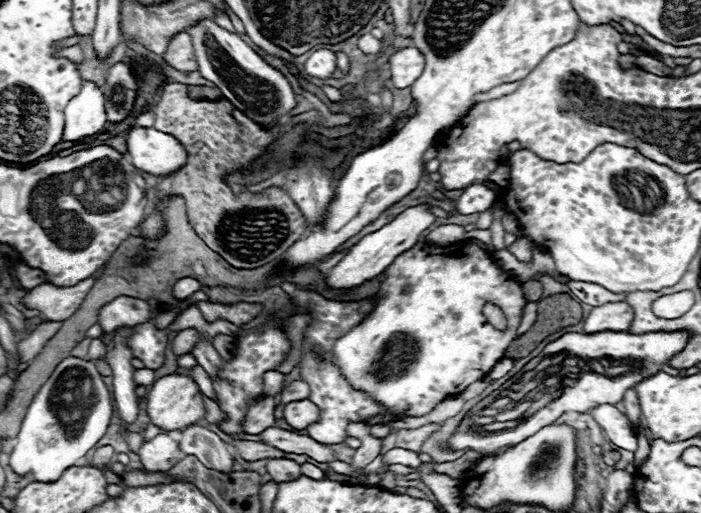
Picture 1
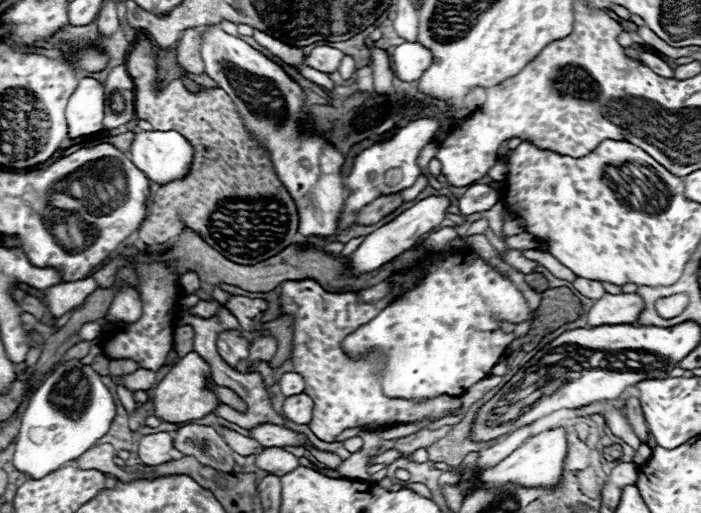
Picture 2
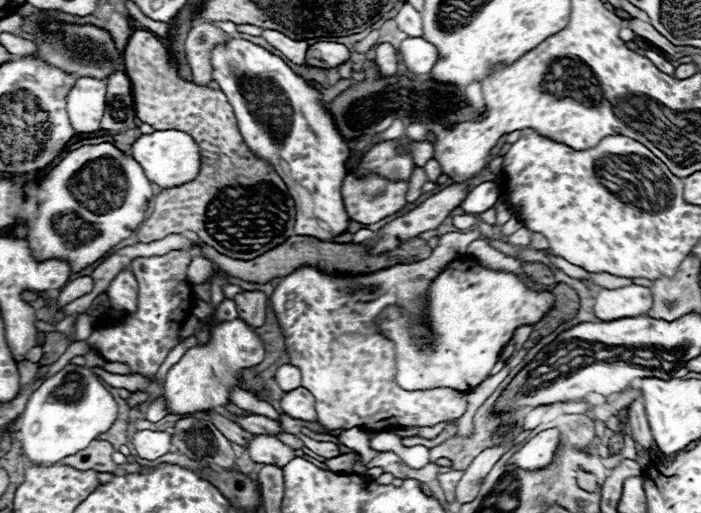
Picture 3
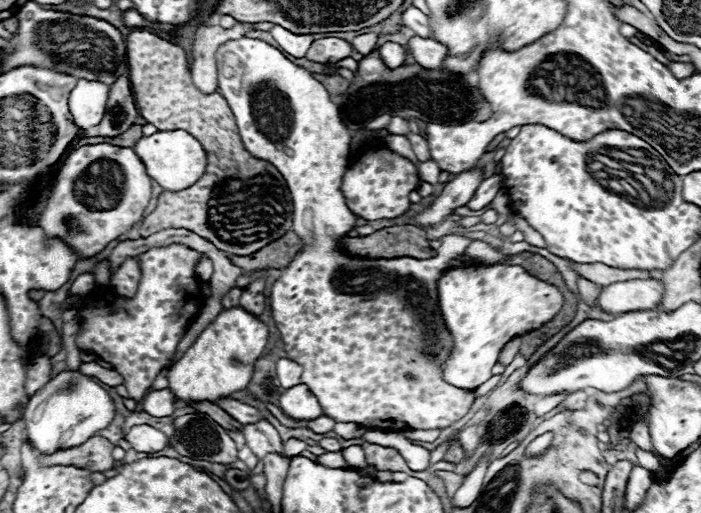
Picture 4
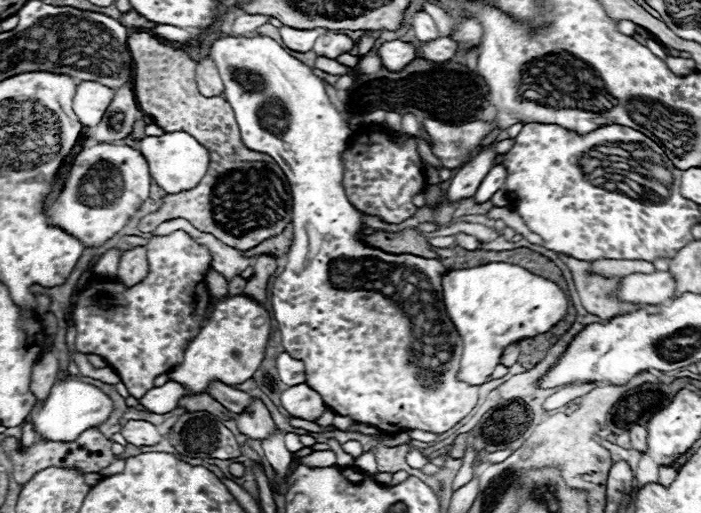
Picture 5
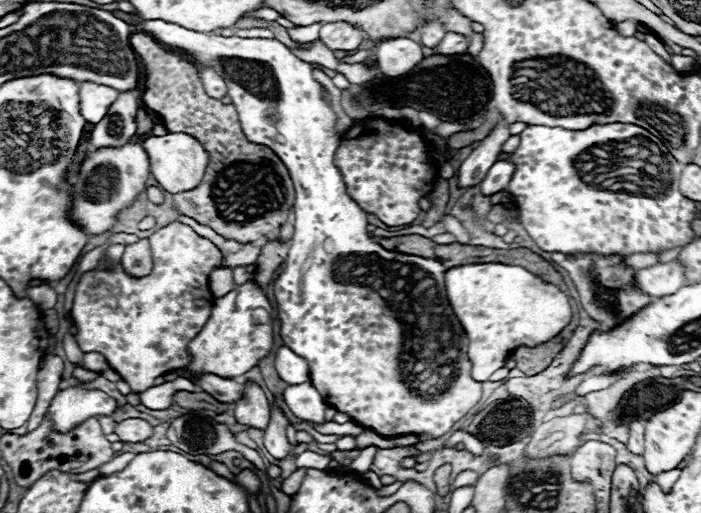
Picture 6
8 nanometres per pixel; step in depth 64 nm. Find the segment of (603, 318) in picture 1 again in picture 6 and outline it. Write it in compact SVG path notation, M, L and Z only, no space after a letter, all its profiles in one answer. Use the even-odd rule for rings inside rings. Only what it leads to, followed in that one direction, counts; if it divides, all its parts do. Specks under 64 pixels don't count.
M672 260L670 264L654 264L652 268L644 268L634 274L634 286L650 298L670 296L678 292L682 284L684 270L676 260Z

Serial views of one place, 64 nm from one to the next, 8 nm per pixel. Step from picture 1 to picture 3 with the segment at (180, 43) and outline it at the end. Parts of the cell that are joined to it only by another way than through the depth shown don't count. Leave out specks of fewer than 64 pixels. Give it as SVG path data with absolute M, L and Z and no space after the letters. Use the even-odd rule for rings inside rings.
M194 24L184 42L184 56L192 70L192 78L198 86L208 86L212 80L210 48L218 42L226 42L230 36L212 24Z

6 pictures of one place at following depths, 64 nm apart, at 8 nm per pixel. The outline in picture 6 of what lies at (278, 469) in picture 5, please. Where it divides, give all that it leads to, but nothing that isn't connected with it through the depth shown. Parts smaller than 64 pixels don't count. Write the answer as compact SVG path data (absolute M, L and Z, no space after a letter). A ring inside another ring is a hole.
M280 408L272 410L270 424L264 434L264 448L274 460L284 460L292 452L292 448L286 440L286 426L288 426L288 420L284 418L282 410Z

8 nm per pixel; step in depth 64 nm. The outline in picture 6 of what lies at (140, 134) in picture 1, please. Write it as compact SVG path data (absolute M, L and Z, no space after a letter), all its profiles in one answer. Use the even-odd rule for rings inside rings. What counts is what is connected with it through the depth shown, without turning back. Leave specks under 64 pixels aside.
M176 132L176 134L164 134L164 136L150 136L142 142L142 146L150 160L150 174L156 178L162 190L170 194L178 194L178 192L192 190L202 182L202 176L208 166L208 152L190 134Z

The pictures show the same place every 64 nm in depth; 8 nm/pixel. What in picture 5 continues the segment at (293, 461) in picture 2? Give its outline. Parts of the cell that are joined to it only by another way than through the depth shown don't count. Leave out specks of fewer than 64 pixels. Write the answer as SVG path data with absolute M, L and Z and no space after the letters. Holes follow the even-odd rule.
M252 402L252 412L238 416L236 418L240 432L250 438L250 440L266 440L268 436L272 436L274 430L274 422L270 418L270 412L266 410L266 406L262 402Z

